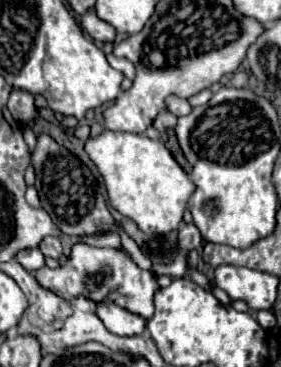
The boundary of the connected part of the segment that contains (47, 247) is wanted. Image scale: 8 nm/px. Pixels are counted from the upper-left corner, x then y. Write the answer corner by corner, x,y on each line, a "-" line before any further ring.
45,236
45,240
41,240
41,244
39,244
39,250
41,250
45,256
59,258
59,256
61,256
61,242
59,242
57,236

